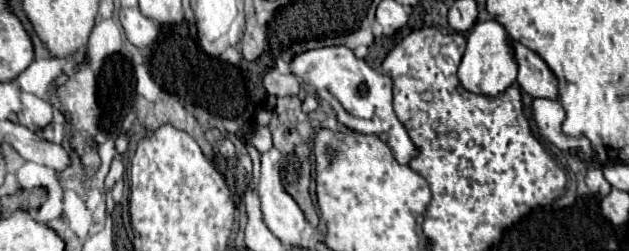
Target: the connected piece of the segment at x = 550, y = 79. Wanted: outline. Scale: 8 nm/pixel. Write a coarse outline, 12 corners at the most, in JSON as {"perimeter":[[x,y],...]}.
{"perimeter":[[513,41],[519,87],[559,101],[557,77],[537,53]]}

